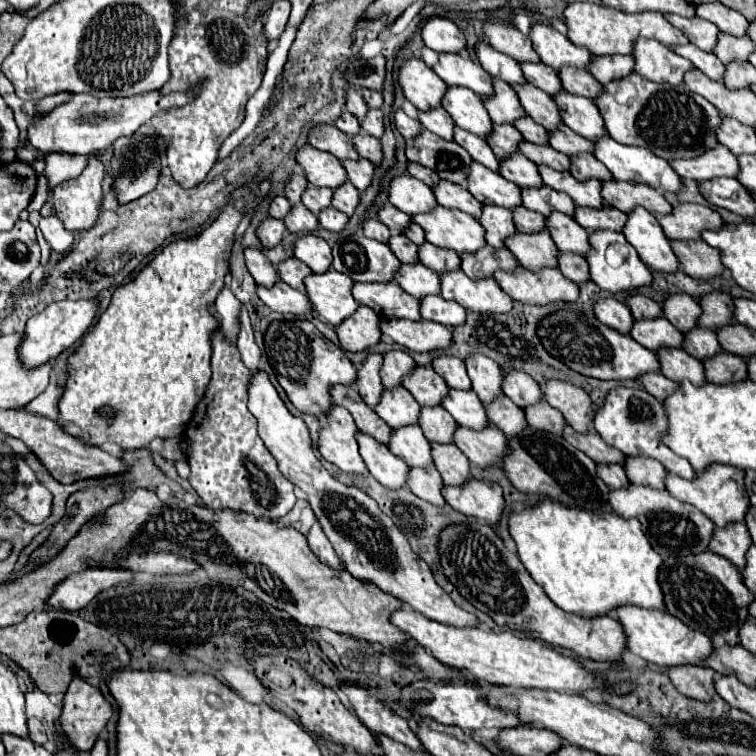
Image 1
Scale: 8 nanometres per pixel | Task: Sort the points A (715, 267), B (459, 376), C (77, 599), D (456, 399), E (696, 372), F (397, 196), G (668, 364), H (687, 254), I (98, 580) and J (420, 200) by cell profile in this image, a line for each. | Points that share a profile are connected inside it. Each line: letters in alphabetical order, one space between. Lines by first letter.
A H
B
C I
D
E G
F J

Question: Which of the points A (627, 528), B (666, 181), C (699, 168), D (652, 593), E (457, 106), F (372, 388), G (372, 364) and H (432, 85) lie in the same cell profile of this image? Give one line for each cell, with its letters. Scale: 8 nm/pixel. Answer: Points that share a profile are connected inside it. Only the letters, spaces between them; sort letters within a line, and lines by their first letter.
A D
B
C
E
F G
H

